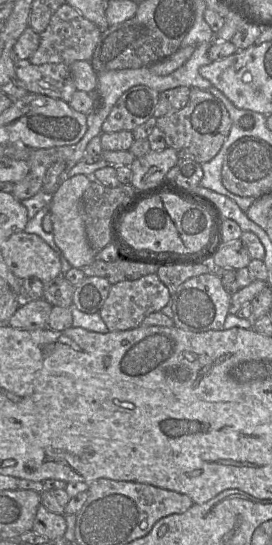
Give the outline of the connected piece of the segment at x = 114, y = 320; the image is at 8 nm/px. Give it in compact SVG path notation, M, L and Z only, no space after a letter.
M152 273L137 280L126 280L113 284L99 313L109 331L129 330L142 325L148 315L160 312L170 303L171 298L168 288L157 273Z

